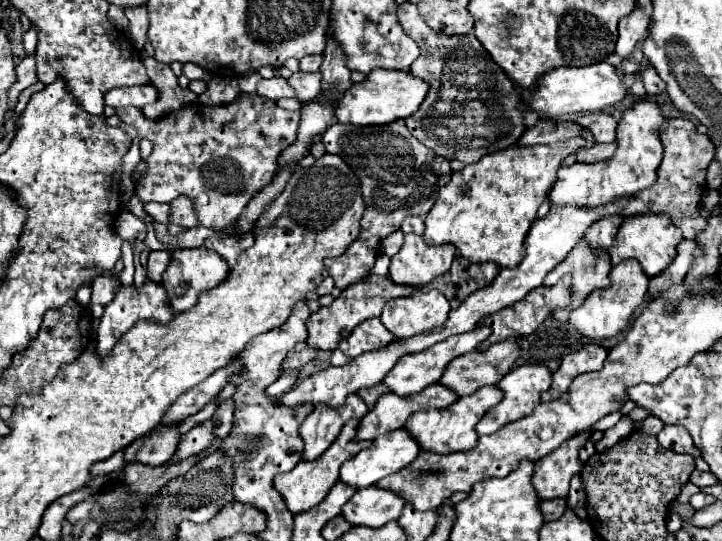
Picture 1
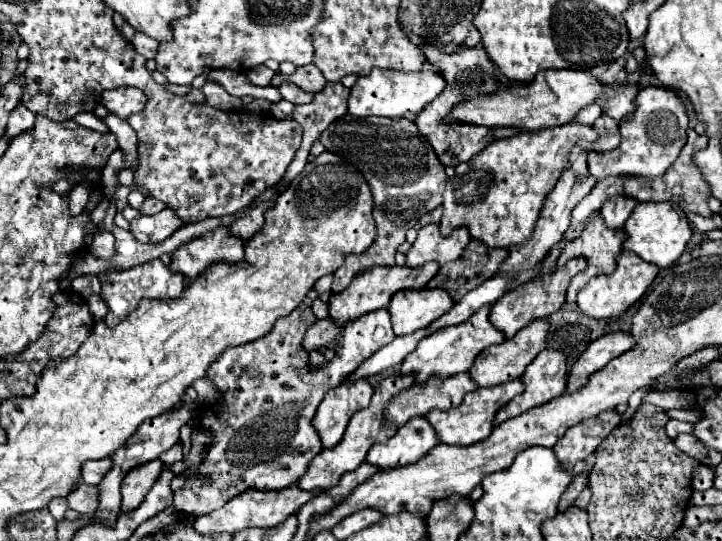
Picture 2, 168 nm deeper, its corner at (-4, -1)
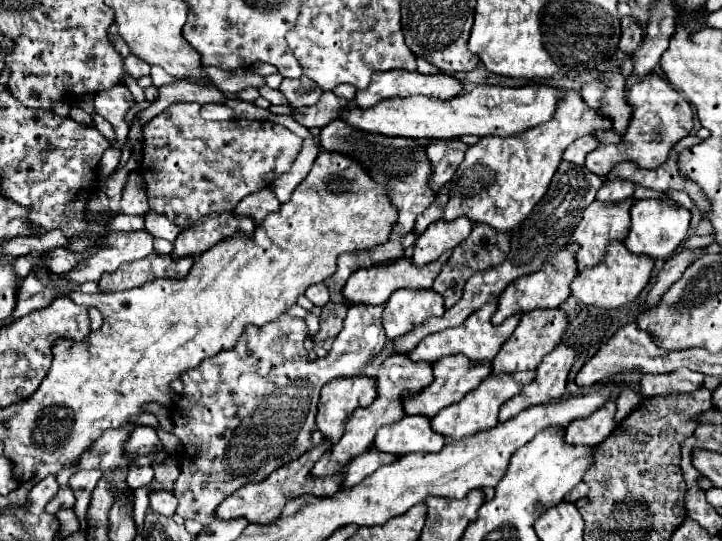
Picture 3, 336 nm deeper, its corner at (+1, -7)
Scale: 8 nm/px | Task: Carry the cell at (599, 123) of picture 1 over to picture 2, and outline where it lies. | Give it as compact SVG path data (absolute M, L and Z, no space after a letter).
M602 115L600 119L596 119L594 123L596 131L598 131L598 139L592 143L592 149L596 151L612 151L618 147L620 143L620 133L618 133L618 125L612 117Z

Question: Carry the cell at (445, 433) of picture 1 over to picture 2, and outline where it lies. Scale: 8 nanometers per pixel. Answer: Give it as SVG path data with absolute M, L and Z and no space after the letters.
M512 379L494 387L478 387L476 391L466 393L464 401L458 407L452 407L448 411L430 411L426 419L436 429L442 443L448 445L472 445L482 439L486 439L494 429L494 417L500 407L504 407L512 397L524 391L524 383L520 379Z

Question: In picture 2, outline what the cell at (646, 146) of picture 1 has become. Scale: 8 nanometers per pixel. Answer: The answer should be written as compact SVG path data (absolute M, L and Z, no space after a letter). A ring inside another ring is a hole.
M648 85L636 97L636 111L628 121L620 125L622 141L616 149L598 153L588 153L590 173L598 179L608 175L636 175L636 177L660 177L676 161L680 149L686 143L688 113L682 99L668 87ZM658 139L658 141L654 141Z

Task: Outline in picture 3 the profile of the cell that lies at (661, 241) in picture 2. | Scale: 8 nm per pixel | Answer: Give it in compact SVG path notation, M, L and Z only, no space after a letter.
M659 199L635 201L631 207L631 229L625 239L625 247L637 255L647 255L651 259L667 259L685 241L689 219L691 213L673 201L659 201Z

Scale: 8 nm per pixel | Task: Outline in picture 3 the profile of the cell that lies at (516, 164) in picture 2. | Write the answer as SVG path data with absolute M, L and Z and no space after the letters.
M567 93L559 101L555 119L513 137L481 137L477 145L467 149L465 161L449 183L449 203L443 219L455 221L467 217L471 223L491 225L499 233L517 229L547 193L563 151L583 135L609 129L611 121L607 117L599 117L597 111L587 109L579 93Z

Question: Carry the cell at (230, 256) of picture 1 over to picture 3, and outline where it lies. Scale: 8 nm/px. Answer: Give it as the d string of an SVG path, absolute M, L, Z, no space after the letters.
M267 187L267 189L261 189L261 191L245 197L233 211L235 211L235 215L251 217L255 221L255 225L261 225L269 213L275 213L279 209L279 205L281 203L277 201L275 193Z

